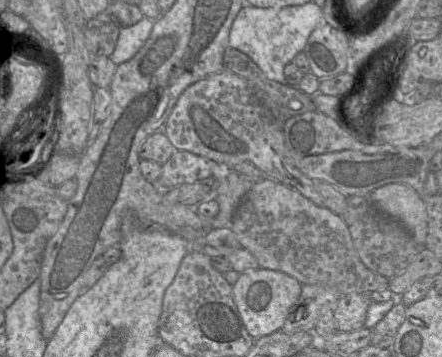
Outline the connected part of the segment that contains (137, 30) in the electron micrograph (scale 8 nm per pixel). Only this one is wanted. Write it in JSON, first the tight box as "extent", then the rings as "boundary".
{"extent":[110,17,154,64],"boundary":[[[144,17],[136,24],[121,27],[118,40],[110,59],[116,64],[122,64],[134,57],[148,39],[154,21]]]}

